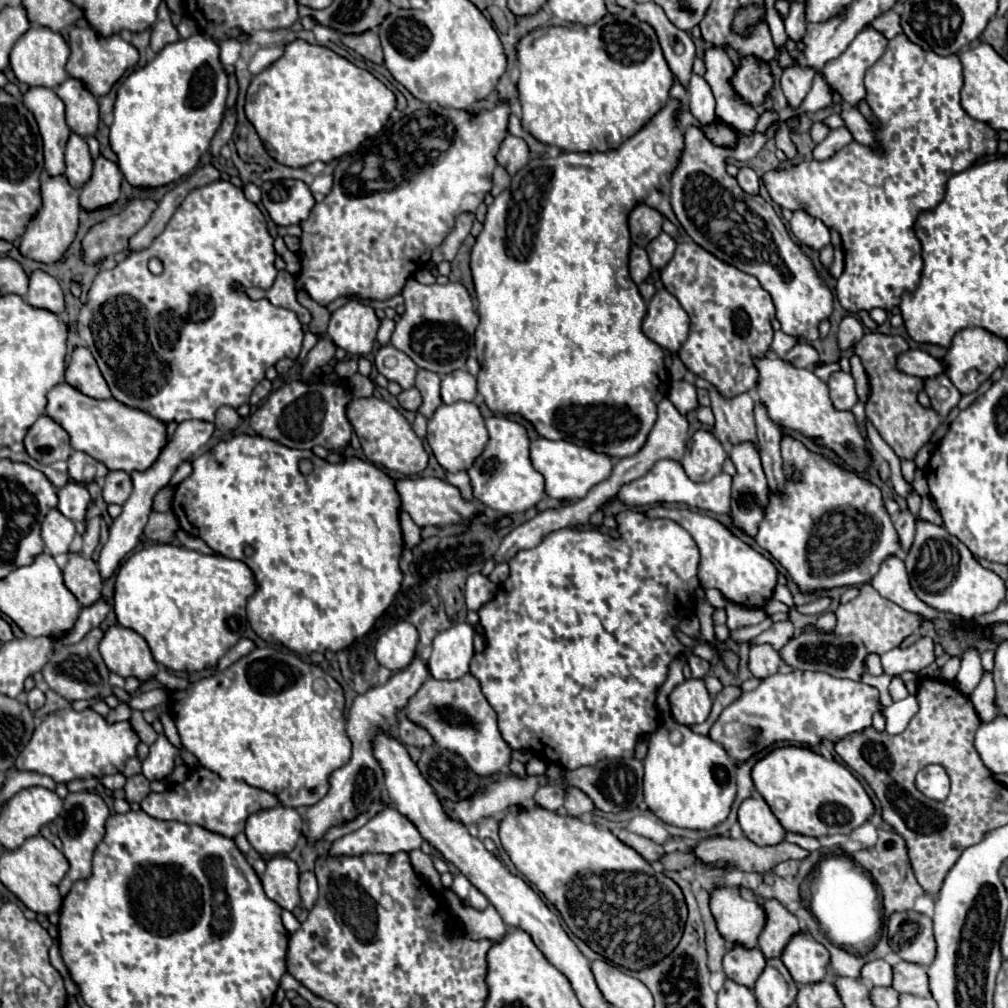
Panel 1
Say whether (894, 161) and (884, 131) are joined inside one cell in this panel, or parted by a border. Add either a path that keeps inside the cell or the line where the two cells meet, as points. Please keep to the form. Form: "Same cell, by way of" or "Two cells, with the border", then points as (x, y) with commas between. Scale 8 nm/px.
Same cell, by way of (887, 147)

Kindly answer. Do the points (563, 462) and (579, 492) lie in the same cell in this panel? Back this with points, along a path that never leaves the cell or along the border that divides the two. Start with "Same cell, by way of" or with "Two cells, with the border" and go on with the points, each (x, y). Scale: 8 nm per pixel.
Same cell, by way of (587, 482)

